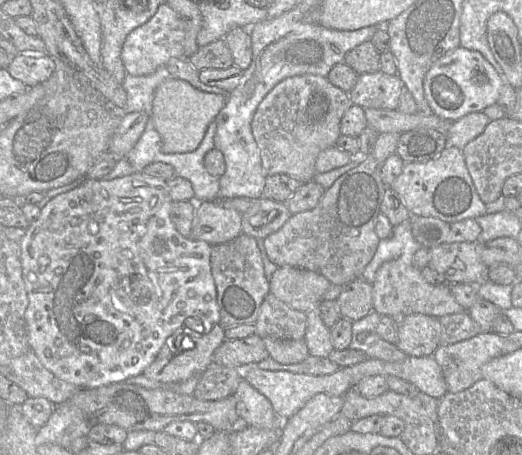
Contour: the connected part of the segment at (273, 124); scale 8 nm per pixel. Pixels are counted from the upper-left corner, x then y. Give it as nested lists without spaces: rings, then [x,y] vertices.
[[[304,74],[279,82],[261,101],[251,122],[252,134],[260,150],[265,174],[286,174],[303,183],[313,180],[317,156],[321,151],[336,145],[341,135],[341,119],[351,105],[349,93],[334,86],[324,76]]]

